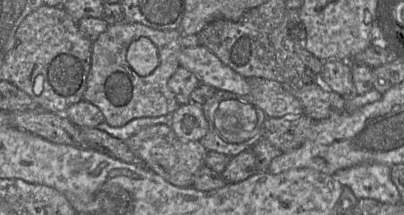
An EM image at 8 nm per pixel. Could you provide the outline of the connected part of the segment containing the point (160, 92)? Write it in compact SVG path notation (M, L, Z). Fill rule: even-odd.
M121 22L109 25L92 42L91 68L83 99L100 109L105 122L112 127L121 127L135 118L160 117L172 114L180 105L170 90L168 81L179 64L181 45L180 30L157 30L141 23ZM140 37L149 38L158 49L159 65L146 76L138 75L127 62L130 44Z

